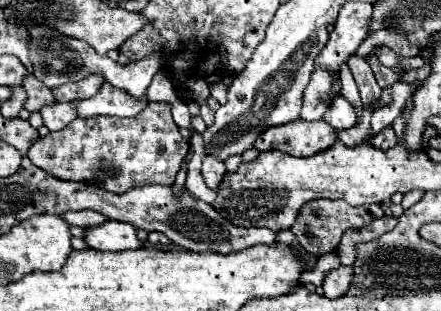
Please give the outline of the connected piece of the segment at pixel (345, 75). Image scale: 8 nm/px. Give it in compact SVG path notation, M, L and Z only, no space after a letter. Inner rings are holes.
M341 64L339 80L341 80L341 96L353 104L357 116L361 118L361 98L359 98L359 90L357 90L357 86L355 86L355 80L353 80L351 70L349 70L347 64Z

